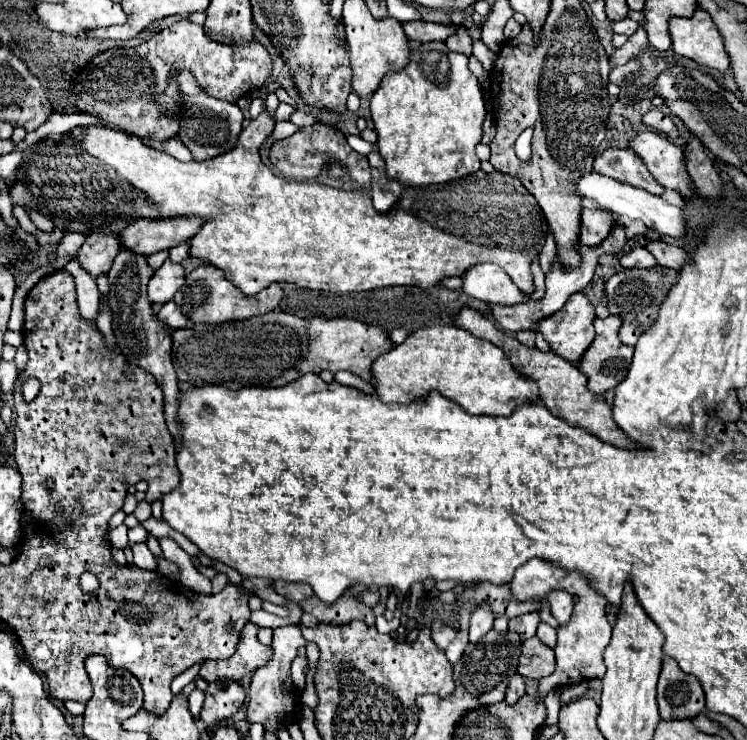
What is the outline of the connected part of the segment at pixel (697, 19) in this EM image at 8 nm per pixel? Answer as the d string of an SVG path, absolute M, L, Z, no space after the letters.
M696 9L694 17L690 19L670 21L670 35L674 53L720 73L730 69L730 59L726 55L722 37L712 17L704 9Z

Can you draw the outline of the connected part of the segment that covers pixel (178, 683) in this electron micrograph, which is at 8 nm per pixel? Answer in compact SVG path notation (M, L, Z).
M200 661L194 664L190 669L187 669L184 673L178 675L178 677L172 681L171 691L174 695L179 694L186 685L195 679L203 663L204 661Z

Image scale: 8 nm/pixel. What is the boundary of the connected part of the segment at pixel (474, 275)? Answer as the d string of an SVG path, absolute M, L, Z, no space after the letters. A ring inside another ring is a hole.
M492 263L474 265L466 271L464 291L480 301L498 303L498 305L518 305L526 301L526 295L512 283L512 279Z

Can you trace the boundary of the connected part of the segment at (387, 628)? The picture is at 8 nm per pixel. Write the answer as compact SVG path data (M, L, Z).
M380 615L376 617L375 626L380 633L392 633L400 626L400 620L398 618L386 620L383 615Z

